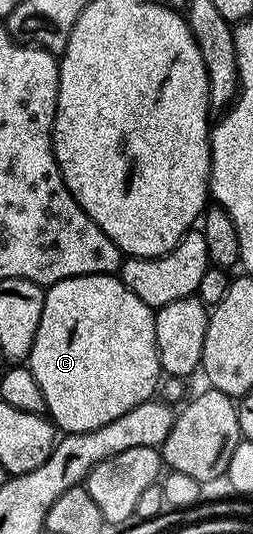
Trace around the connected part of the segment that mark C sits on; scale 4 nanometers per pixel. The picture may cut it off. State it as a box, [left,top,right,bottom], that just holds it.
[26,274,162,434]

